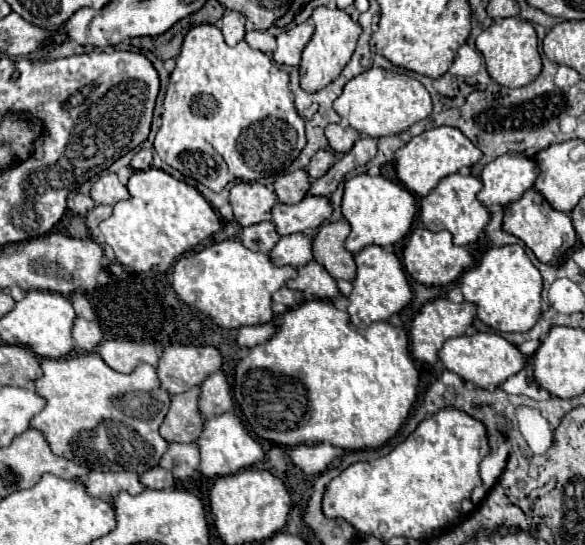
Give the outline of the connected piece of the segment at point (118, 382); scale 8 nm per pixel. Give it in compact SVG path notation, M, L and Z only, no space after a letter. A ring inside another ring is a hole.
M96 352L66 360L42 360L40 366L44 376L36 380L36 388L48 404L32 418L32 426L46 434L56 456L102 472L142 474L158 466L168 448L158 430L166 418L170 394L160 386L154 366L142 364L132 374L120 374Z

